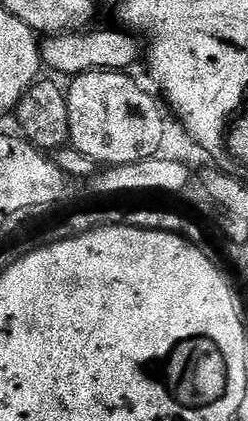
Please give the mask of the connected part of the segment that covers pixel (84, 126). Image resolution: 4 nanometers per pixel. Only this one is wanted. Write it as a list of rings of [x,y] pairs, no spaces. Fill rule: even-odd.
[[[84,72],[67,85],[71,147],[98,166],[142,162],[157,155],[164,144],[164,116],[155,98],[130,77],[123,72]]]

